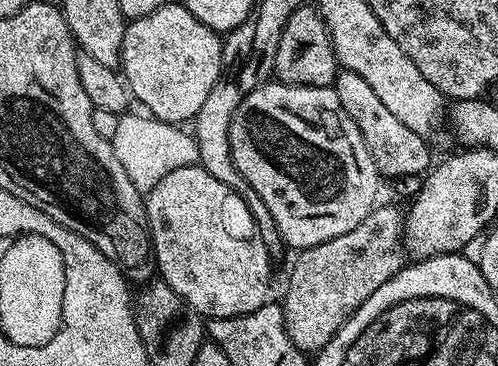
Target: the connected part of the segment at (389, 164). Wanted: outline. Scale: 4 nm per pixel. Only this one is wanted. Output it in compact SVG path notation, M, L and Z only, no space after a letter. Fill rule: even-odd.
M341 69L336 75L334 89L350 120L358 124L358 132L362 132L362 140L381 176L395 180L402 176L423 175L429 169L428 161L432 158L431 152L428 151L429 139L418 136L418 132L406 128L402 120L397 120L382 105L382 100L378 100L378 95L371 90L370 84L366 84L366 80L358 76L358 72Z

